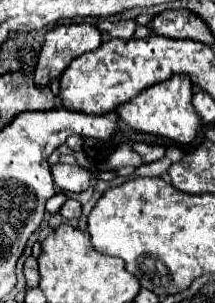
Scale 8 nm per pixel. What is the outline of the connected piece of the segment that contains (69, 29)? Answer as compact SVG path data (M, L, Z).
M58 25L46 33L40 59L34 71L34 85L48 87L58 79L68 63L86 51L100 47L100 31L94 25Z

